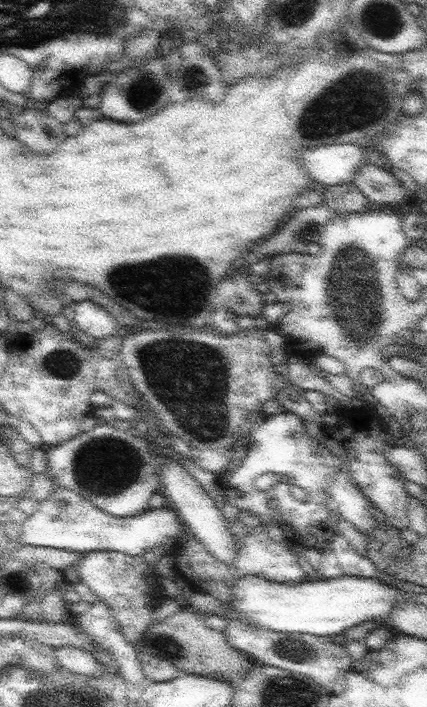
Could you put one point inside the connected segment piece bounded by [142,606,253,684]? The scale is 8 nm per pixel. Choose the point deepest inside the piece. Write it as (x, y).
(184, 638)

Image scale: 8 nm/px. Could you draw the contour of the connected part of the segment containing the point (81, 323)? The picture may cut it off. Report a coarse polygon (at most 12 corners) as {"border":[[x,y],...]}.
{"border":[[76,303],[73,325],[82,338],[110,339],[120,328],[107,309]]}

